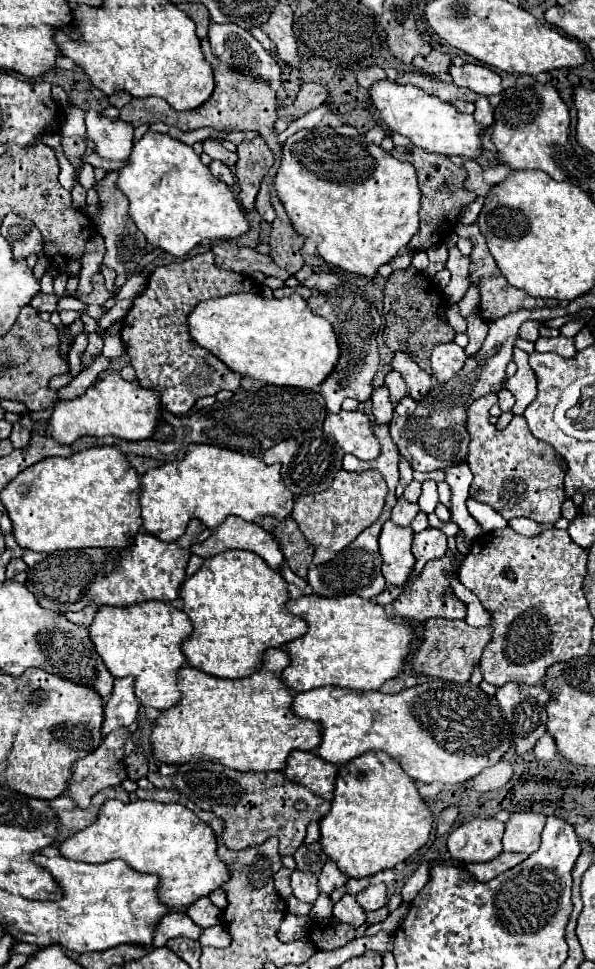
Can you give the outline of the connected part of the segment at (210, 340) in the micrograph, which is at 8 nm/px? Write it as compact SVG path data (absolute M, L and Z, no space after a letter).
M258 294L212 298L192 310L188 326L192 340L218 356L228 368L276 386L314 390L332 374L340 358L338 336L332 324L314 314L298 294L280 300Z

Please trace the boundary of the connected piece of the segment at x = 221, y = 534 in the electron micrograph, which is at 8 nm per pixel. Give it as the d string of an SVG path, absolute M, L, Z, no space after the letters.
M228 516L226 522L216 528L206 542L196 544L190 550L194 556L200 558L212 558L224 550L250 550L264 558L266 564L274 570L280 570L280 566L284 564L280 546L276 546L272 536L268 536L262 526L254 522L244 522L236 516Z

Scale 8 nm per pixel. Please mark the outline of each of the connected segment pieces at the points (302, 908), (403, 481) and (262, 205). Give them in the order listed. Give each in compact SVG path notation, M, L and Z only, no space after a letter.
M290 896L286 900L286 906L288 906L288 912L292 912L295 915L307 915L312 910L312 904L304 904L304 902L296 900L294 896Z
M402 460L400 462L400 482L398 482L398 486L396 486L396 496L400 498L402 496L402 490L408 486L408 482L412 482L414 478L412 478L412 466L410 466L410 462L408 460Z
M266 178L262 180L262 188L260 188L258 196L256 196L256 210L258 210L258 214L266 222L272 222L274 220L274 208L270 204L270 192L268 192L268 180Z

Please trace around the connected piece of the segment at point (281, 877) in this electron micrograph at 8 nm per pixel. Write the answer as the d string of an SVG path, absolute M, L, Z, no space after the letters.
M280 868L280 870L274 874L276 892L278 892L282 898L288 898L288 896L292 894L292 888L290 888L290 874L292 874L292 870L288 870L288 868Z

